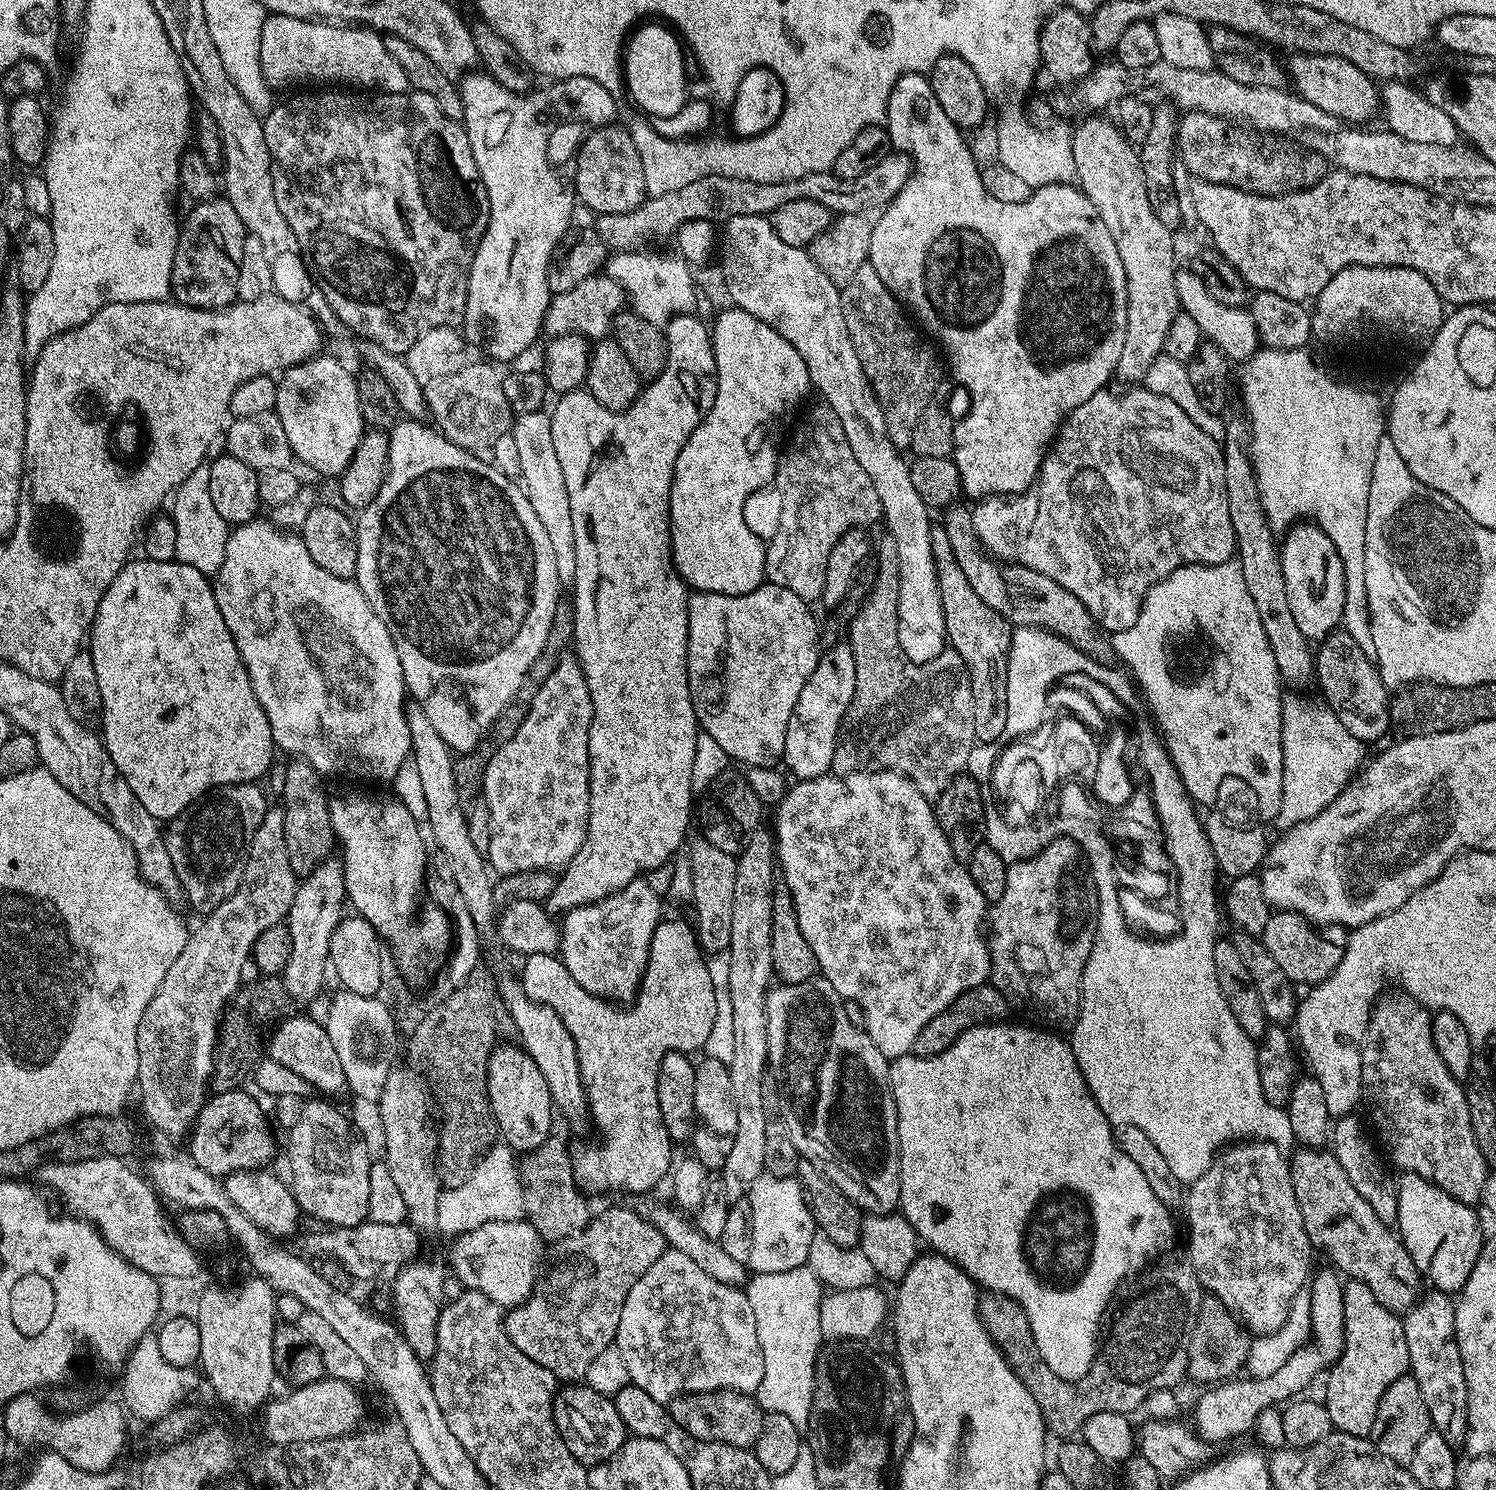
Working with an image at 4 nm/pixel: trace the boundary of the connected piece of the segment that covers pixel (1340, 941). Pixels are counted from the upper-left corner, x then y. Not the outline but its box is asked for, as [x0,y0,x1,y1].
[1258,911,1349,986]

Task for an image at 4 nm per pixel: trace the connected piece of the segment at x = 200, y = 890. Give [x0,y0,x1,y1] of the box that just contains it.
[164,783,270,914]

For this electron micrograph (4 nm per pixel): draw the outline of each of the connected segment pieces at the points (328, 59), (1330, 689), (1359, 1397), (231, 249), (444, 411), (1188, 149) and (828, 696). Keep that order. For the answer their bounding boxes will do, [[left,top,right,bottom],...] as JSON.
[[260,15,410,92],[1314,630,1390,742],[1322,1280,1409,1437],[170,198,244,310],[424,362,514,454],[1176,111,1328,196],[782,642,856,781]]

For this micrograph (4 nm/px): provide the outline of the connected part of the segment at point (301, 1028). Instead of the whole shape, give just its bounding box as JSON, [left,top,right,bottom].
[267,1014,348,1097]

